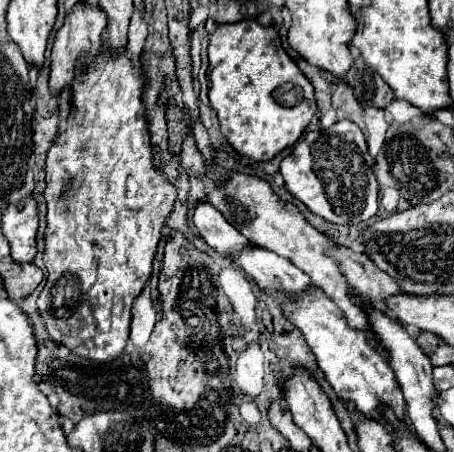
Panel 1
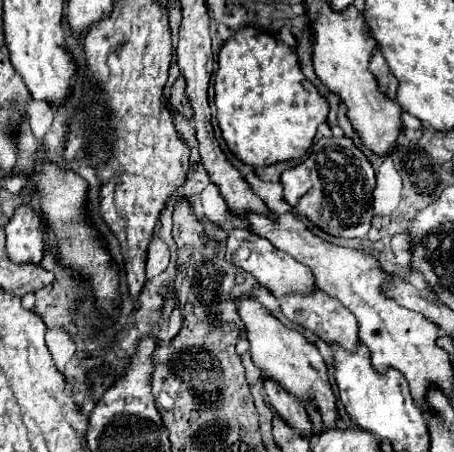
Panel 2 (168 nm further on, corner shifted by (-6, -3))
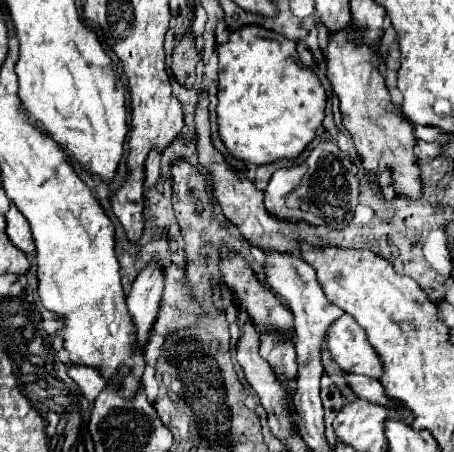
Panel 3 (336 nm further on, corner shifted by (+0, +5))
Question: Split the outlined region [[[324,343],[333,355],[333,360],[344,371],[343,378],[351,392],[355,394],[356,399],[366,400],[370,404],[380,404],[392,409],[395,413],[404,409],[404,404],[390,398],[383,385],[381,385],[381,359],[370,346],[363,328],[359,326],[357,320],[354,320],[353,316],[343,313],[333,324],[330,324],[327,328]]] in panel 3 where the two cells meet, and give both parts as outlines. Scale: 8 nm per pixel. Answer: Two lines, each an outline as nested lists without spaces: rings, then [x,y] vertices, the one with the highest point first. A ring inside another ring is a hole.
[[[343,313],[330,324],[324,343],[344,372],[381,379],[381,359],[367,341],[363,328],[350,314]]]
[[[344,372],[343,378],[351,392],[355,394],[356,399],[366,400],[370,404],[380,404],[392,409],[395,413],[399,413],[404,409],[404,404],[401,401],[387,395],[380,379],[353,372]]]

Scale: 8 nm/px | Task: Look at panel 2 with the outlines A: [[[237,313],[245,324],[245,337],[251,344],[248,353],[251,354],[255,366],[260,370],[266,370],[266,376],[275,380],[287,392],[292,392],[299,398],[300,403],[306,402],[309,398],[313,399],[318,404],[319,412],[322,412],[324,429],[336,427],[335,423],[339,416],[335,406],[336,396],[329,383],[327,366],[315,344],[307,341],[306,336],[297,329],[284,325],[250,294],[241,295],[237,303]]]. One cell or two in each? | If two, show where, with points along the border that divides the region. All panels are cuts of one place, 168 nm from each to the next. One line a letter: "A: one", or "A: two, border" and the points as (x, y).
A: one

